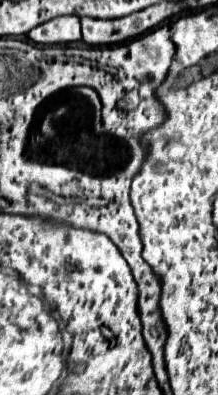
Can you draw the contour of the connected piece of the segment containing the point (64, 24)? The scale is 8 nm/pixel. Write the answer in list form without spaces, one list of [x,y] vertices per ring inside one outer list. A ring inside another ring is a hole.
[[[59,16],[55,20],[49,20],[47,24],[39,24],[27,34],[33,42],[37,44],[67,44],[67,42],[77,42],[81,40],[81,22],[77,16]]]

